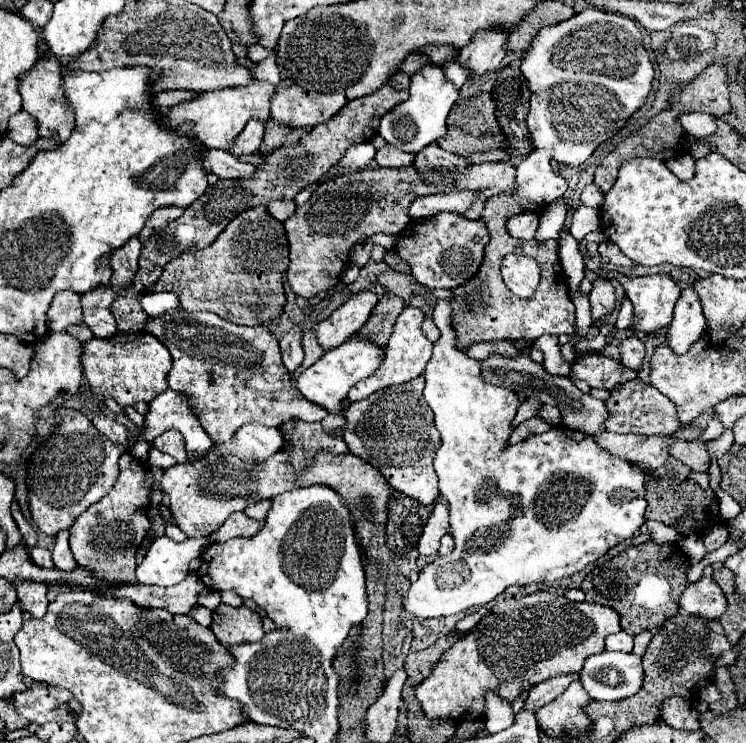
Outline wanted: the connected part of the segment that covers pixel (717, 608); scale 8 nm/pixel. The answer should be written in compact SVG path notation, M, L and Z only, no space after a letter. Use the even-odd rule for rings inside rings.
M703 577L701 581L691 583L683 591L679 605L687 613L703 615L709 619L719 619L727 609L725 595L721 593L721 589L715 585L715 581L711 577Z

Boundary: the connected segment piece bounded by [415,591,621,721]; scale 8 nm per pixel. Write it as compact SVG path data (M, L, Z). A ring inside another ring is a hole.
M535 591L529 595L507 597L499 605L491 607L491 613L485 615L463 639L455 641L431 671L425 681L415 687L415 697L421 703L421 711L429 719L439 721L465 721L465 719L483 719L485 715L485 693L493 691L503 701L515 701L523 691L529 691L533 685L547 681L555 675L579 673L589 655L603 651L603 639L611 633L621 631L619 613L611 607L597 603L573 603L559 593Z

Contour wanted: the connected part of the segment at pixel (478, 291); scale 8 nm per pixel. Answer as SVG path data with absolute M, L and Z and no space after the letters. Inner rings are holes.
M495 195L485 201L485 209L481 213L481 219L489 227L491 241L485 247L485 259L479 269L479 275L475 275L465 285L453 289L453 317L457 325L457 347L463 351L469 345L481 343L481 341L497 341L497 339L523 339L523 341L535 341L541 335L575 335L575 307L569 299L567 281L557 257L557 241L521 241L507 233L507 219L515 217L515 213L531 211L533 205L525 201L517 201L509 195ZM507 253L525 253L535 257L535 261L541 267L541 283L531 299L517 299L501 279L499 265L501 259Z

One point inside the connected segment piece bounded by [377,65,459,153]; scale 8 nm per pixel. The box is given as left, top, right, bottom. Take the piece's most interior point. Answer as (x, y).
(421, 119)

